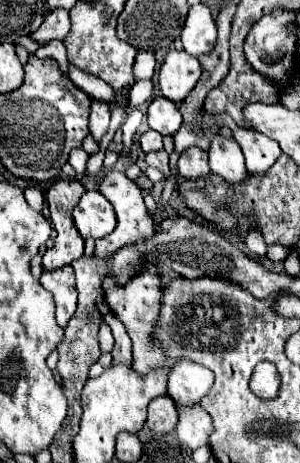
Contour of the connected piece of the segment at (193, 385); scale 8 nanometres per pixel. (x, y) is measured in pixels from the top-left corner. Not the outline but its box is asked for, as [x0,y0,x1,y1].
[169,359,213,405]

